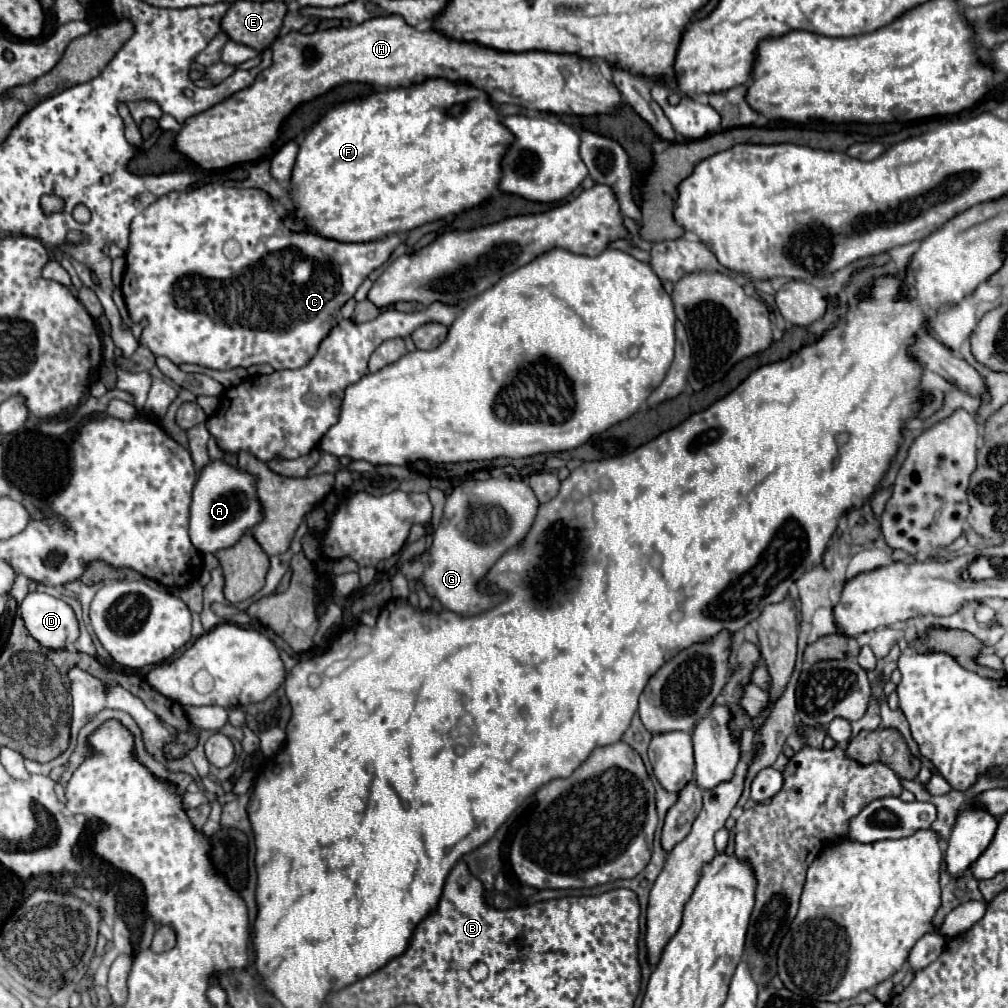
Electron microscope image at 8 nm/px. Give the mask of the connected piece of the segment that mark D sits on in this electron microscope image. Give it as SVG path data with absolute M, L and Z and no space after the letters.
M30 592L22 604L20 604L20 616L30 632L30 636L34 640L38 640L44 648L48 650L60 650L60 648L66 648L68 644L68 638L72 638L72 642L80 636L80 624L76 620L76 614L72 610L70 604L66 604L64 600L60 598L54 598L50 594L44 594L44 592Z

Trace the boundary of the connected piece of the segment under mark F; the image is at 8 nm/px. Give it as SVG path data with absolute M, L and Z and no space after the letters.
M426 78L424 82L412 84L408 88L388 88L384 92L374 92L370 96L338 104L310 130L310 134L300 144L292 172L292 198L296 200L296 220L292 220L290 224L292 228L312 228L312 232L320 232L320 236L332 236L332 240L344 242L376 240L376 236L388 236L388 232L406 234L412 228L444 218L446 214L458 214L462 210L474 208L480 202L488 200L494 192L498 192L498 182L502 176L500 164L512 142L514 136L502 124L498 110L490 102L490 96L486 92L480 92L480 88L472 88L472 84L452 84L452 80L444 78Z

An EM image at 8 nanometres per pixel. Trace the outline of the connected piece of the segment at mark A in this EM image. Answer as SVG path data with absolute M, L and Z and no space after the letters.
M210 462L200 480L194 486L190 508L190 540L200 552L216 552L228 548L240 540L240 536L260 520L260 500L256 500L256 488L252 488L252 476L244 476L240 468L232 468L224 462Z

